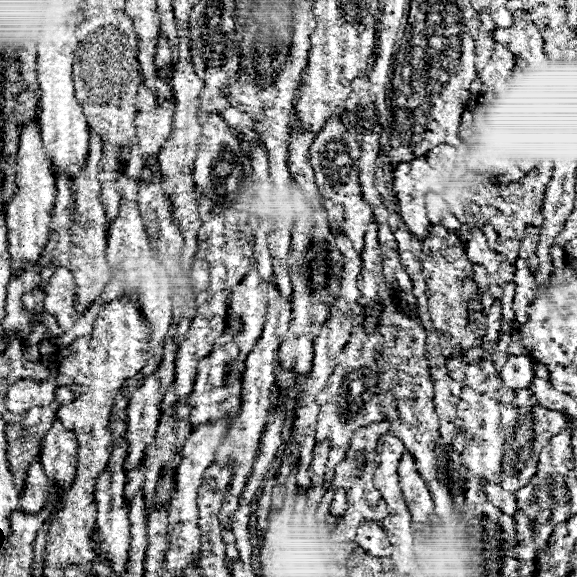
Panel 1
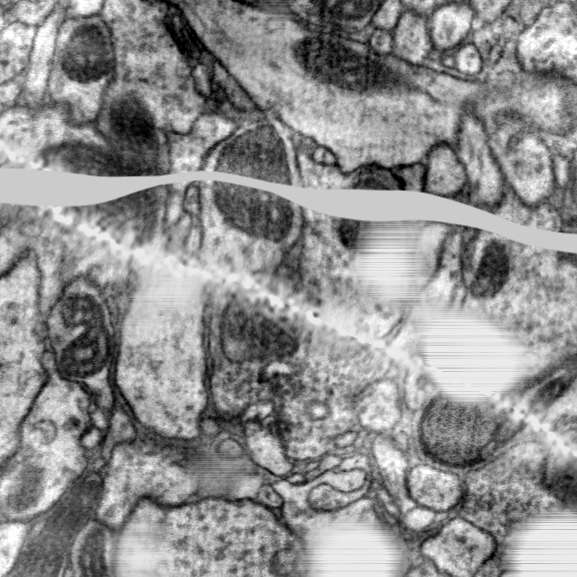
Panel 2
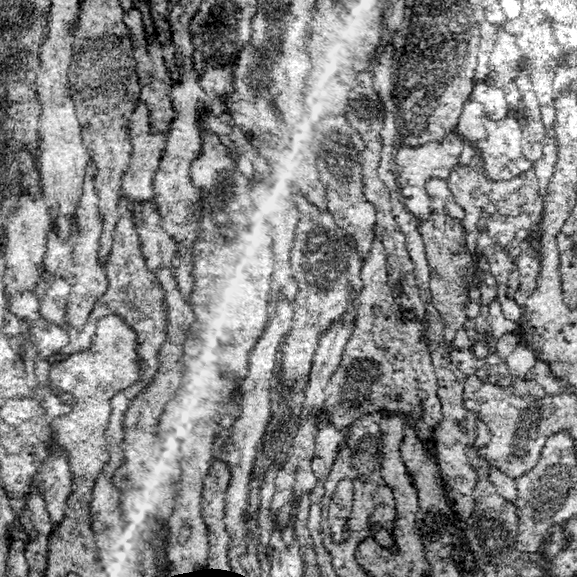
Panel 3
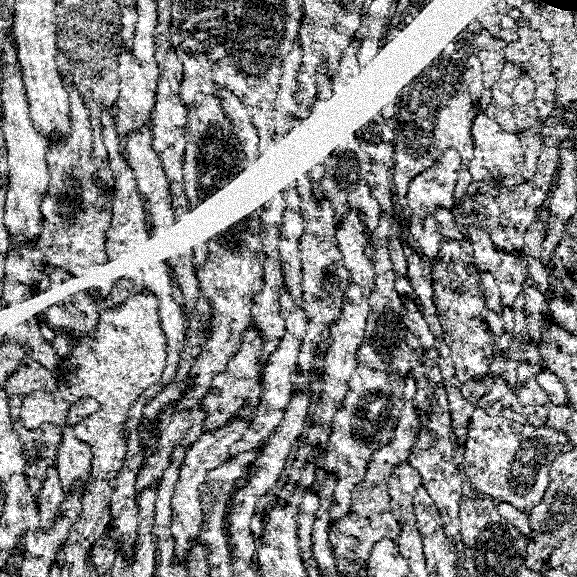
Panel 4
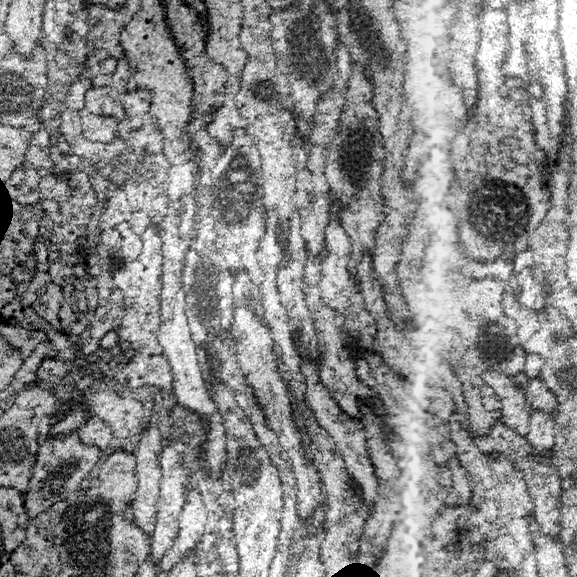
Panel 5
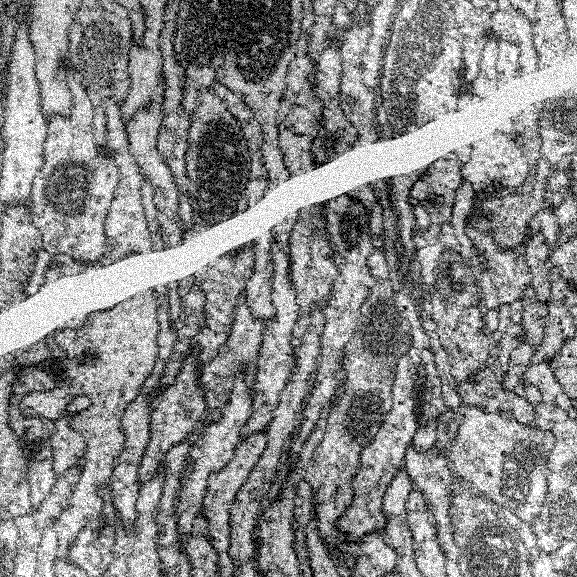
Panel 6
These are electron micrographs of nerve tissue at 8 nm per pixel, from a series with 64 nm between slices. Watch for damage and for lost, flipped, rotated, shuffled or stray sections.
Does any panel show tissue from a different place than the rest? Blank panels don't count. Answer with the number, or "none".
2

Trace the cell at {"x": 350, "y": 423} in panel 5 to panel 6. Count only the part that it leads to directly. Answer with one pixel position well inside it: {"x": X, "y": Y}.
{"x": 222, "y": 488}

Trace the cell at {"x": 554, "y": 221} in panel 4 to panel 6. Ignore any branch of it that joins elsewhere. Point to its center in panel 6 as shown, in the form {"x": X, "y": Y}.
{"x": 567, "y": 212}

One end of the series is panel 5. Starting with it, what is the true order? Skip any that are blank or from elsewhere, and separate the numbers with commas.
5, 6, 4, 1, 3

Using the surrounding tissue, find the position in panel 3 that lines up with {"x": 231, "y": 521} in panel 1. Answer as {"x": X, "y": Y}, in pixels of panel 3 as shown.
{"x": 235, "y": 512}

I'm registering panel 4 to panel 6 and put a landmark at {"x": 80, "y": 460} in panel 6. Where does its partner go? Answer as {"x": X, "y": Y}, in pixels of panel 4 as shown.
{"x": 86, "y": 463}

